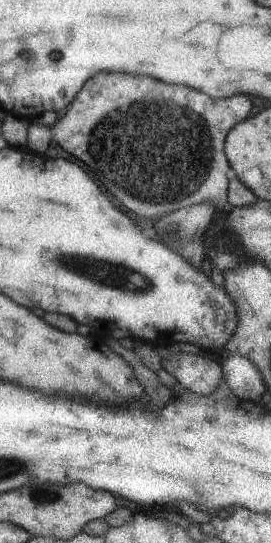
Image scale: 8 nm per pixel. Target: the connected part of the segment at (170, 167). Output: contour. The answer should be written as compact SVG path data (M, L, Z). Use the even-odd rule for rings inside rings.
M101 71L85 81L75 99L69 104L69 109L57 123L43 125L29 120L25 135L26 150L43 155L49 142L55 141L61 149L73 155L77 161L81 161L89 169L89 173L97 177L97 181L101 177L101 185L105 185L105 189L109 189L109 193L113 193L113 197L117 197L117 201L121 201L125 209L139 217L147 217L149 213L149 219L153 217L155 228L159 217L165 217L167 213L189 205L207 201L216 211L223 211L227 207L225 173L229 165L227 155L223 155L223 137L227 137L232 127L243 121L249 113L251 101L247 95L233 95L227 99L212 98L187 87L167 85L145 76Z

